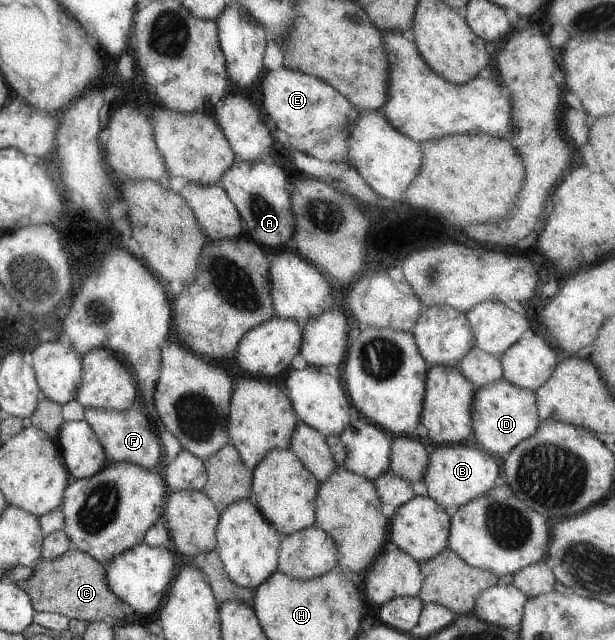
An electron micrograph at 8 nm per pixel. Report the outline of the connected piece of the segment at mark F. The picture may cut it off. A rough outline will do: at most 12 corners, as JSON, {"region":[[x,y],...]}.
{"region":[[85,409],[110,463],[156,471],[162,448],[149,418]]}

